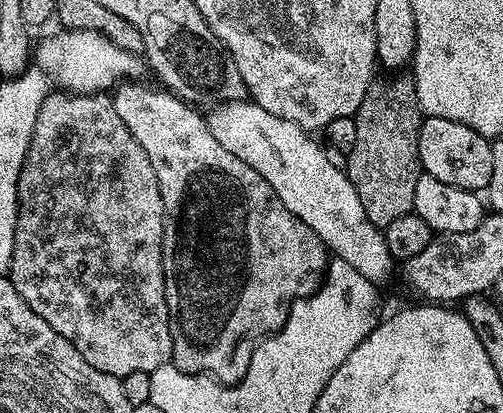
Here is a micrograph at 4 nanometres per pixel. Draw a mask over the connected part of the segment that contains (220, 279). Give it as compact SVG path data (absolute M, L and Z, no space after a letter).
M142 82L117 84L112 98L120 121L128 125L128 133L148 153L164 201L166 232L162 235L162 264L172 333L170 357L173 366L187 375L209 375L220 383L233 385L246 376L254 347L285 325L293 303L321 286L328 252L314 230L282 204L272 185L252 165L228 153L212 137L207 120L203 116L201 119L191 104L161 86L149 87Z

